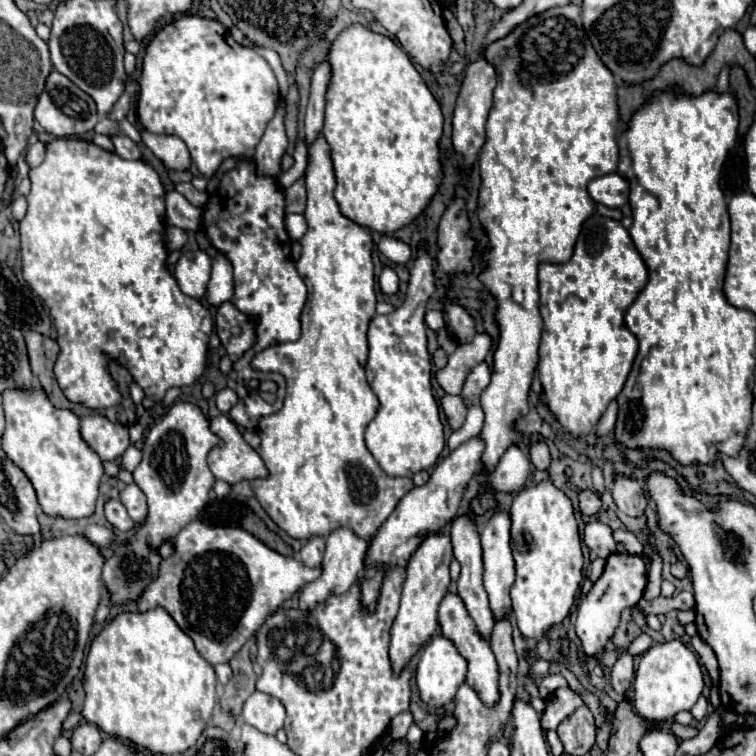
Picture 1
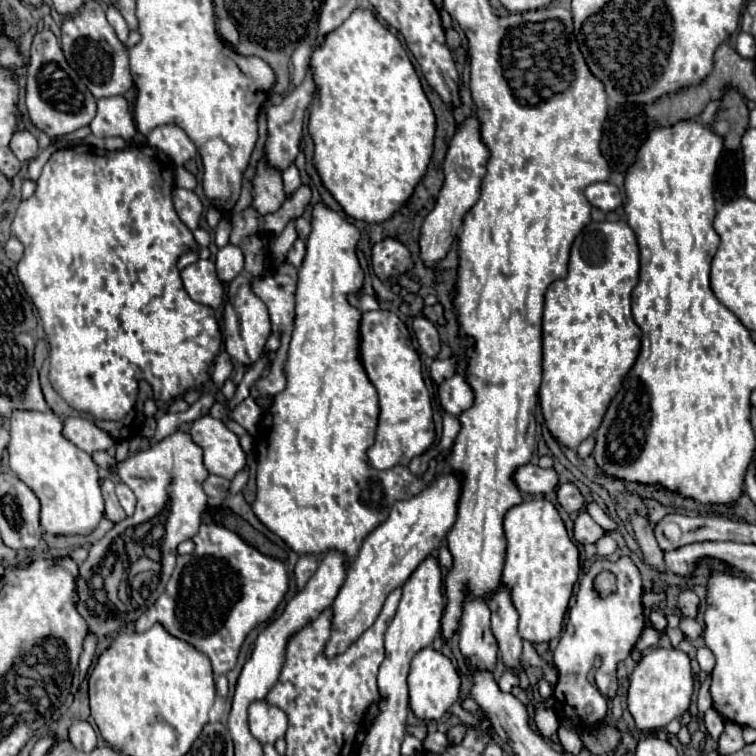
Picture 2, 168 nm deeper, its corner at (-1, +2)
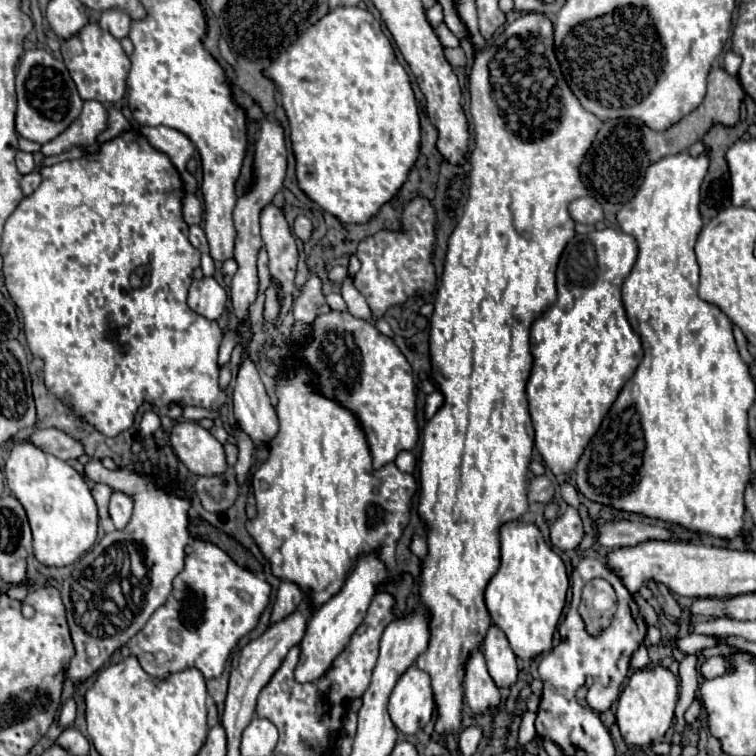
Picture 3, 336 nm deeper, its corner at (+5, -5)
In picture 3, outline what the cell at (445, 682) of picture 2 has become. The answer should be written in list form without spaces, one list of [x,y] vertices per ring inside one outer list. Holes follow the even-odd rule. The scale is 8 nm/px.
[[[416,665],[406,669],[398,679],[390,695],[390,717],[398,731],[412,735],[418,729],[426,727],[434,715],[436,701],[430,685],[430,675]]]

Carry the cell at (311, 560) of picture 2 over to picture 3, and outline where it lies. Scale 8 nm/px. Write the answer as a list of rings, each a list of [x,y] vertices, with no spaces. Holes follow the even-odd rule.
[[[282,581],[280,587],[278,587],[278,595],[276,595],[276,601],[274,601],[274,611],[272,611],[272,623],[284,619],[286,615],[290,615],[292,611],[296,611],[298,603],[302,601],[304,593],[302,589],[292,583],[292,581]]]

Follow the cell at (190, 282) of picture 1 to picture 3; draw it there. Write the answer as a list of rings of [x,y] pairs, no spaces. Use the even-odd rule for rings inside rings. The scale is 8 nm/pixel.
[[[214,277],[194,279],[188,291],[188,307],[206,319],[218,319],[226,307],[226,291]]]

